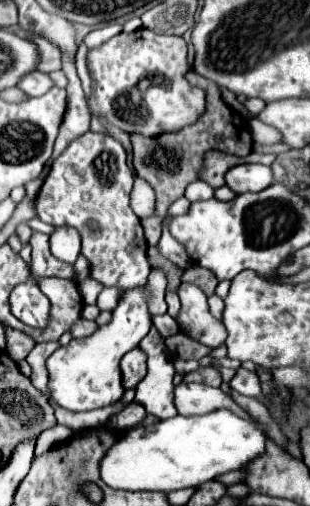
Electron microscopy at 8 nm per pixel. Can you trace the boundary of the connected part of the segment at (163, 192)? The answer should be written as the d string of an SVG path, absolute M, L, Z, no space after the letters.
M195 71L187 73L187 79L197 85L203 87L207 91L207 111L203 113L203 117L187 127L181 129L179 133L165 133L161 137L139 137L139 135L129 135L131 143L133 143L133 151L135 151L135 169L137 175L143 177L157 195L157 203L155 203L155 215L143 219L143 229L145 229L145 239L149 243L149 247L157 247L159 237L161 237L161 221L167 215L167 209L171 207L173 201L177 201L179 197L183 197L185 187L189 183L193 183L195 179L199 179L199 171L203 167L203 153L209 149L219 149L223 153L229 155L237 155L237 157L245 157L251 153L251 131L247 121L235 113L233 109L229 109L223 99L221 99L221 91L217 85L213 85L213 81L207 81L205 77L201 77Z

